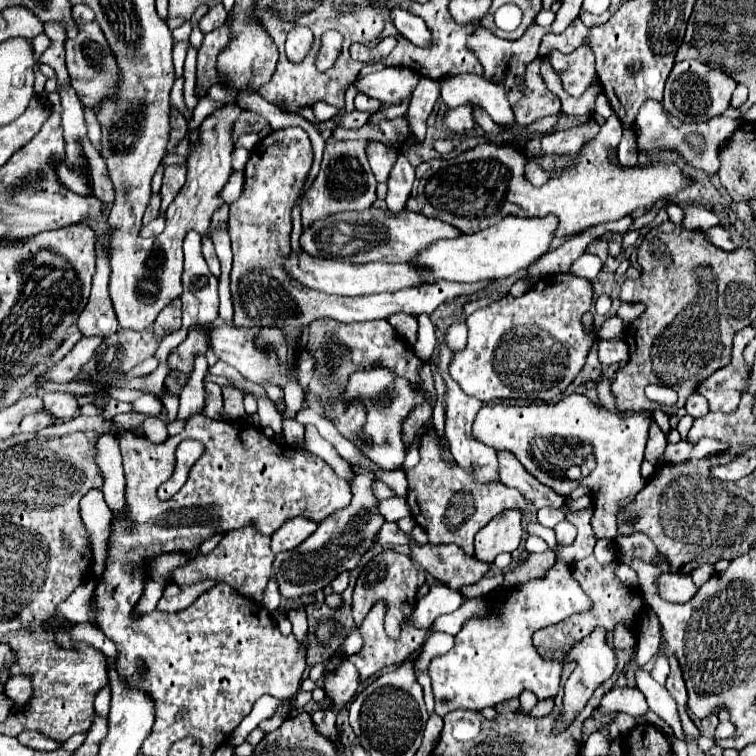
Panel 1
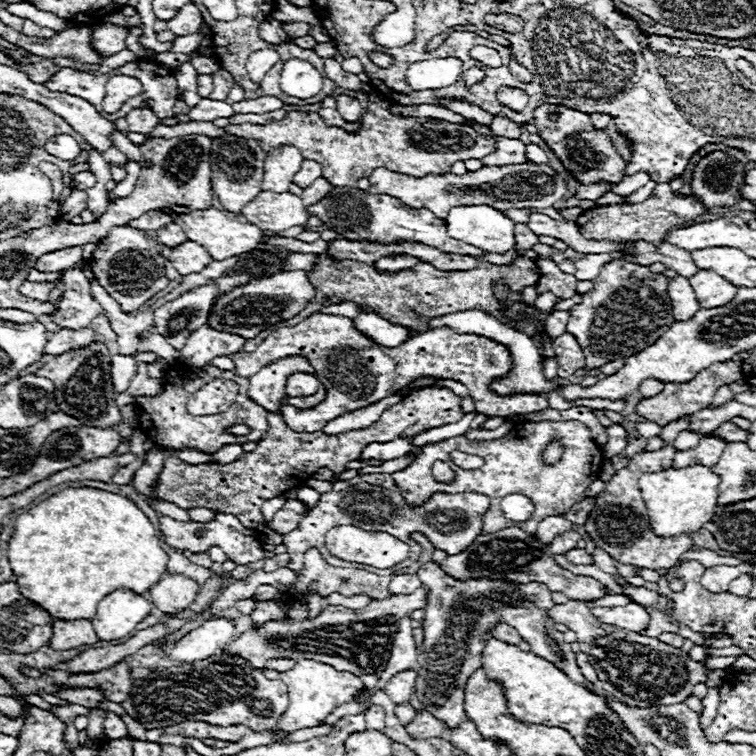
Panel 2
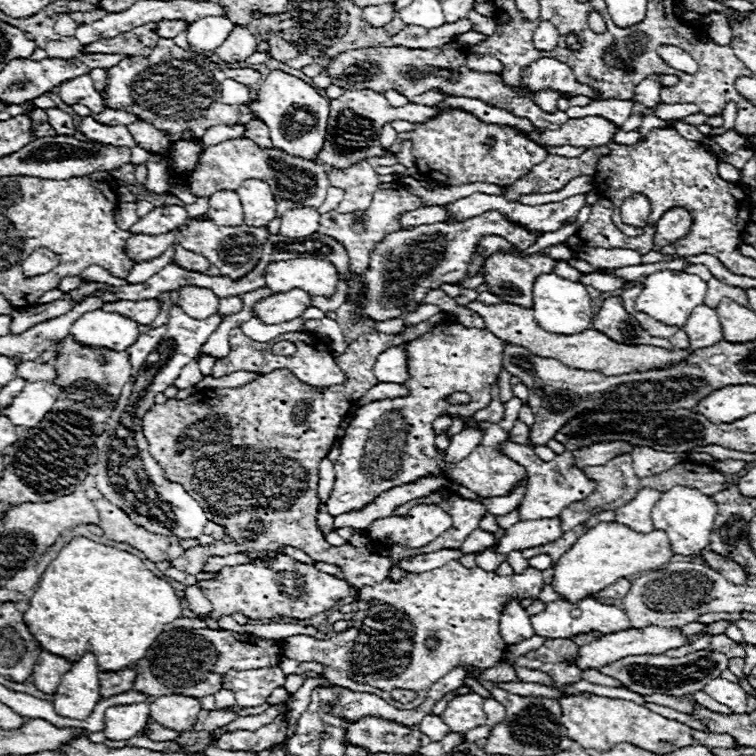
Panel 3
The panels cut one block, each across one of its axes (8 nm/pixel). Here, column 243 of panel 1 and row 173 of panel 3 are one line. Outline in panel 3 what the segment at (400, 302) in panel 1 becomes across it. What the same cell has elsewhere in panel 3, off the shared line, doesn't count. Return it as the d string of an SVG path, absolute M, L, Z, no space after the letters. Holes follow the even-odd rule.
M236 138L226 140L222 144L210 146L202 152L202 158L198 162L198 168L186 176L186 184L190 186L192 194L196 196L212 196L218 192L218 188L238 188L240 182L246 178L262 178L276 190L278 200L278 216L282 216L290 208L300 208L302 204L310 204L312 208L318 208L324 202L326 190L328 190L328 174L322 166L316 162L288 156L276 148L272 150L260 150L252 140L248 138Z

